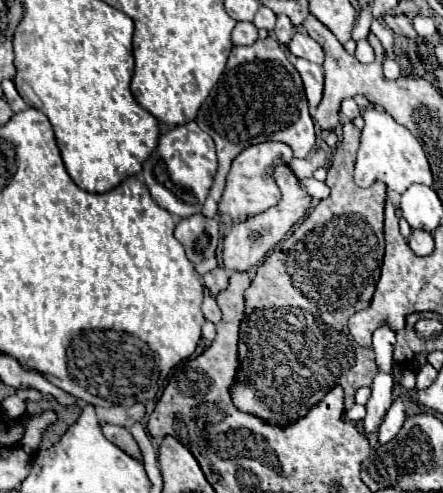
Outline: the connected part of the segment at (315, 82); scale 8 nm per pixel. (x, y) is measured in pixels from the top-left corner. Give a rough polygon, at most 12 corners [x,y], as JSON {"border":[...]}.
{"border":[[294,59],[310,105],[318,107],[324,89],[324,71],[320,65]]}

